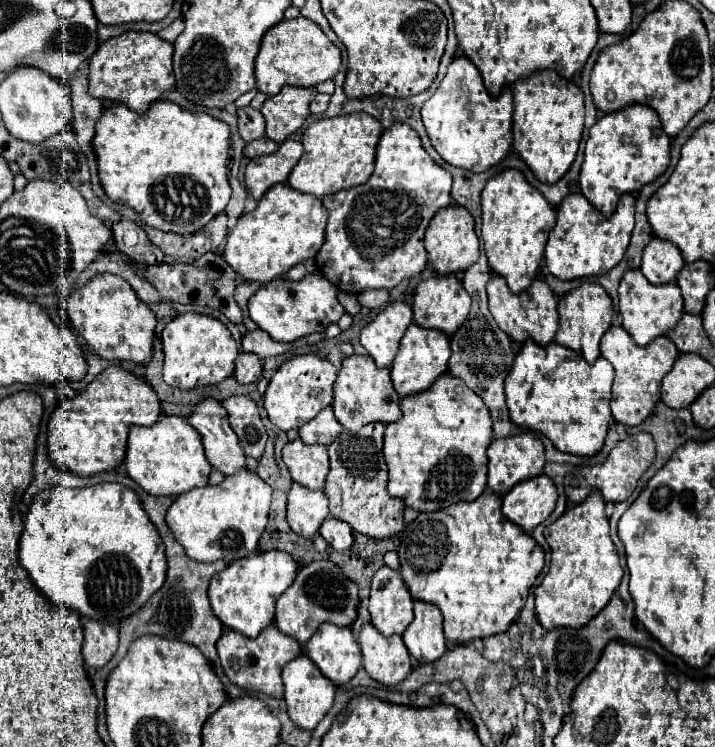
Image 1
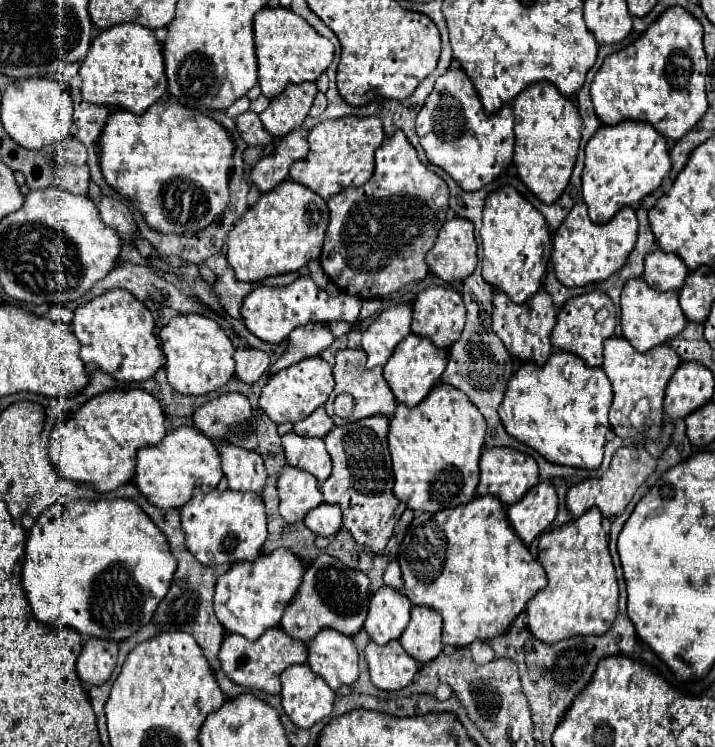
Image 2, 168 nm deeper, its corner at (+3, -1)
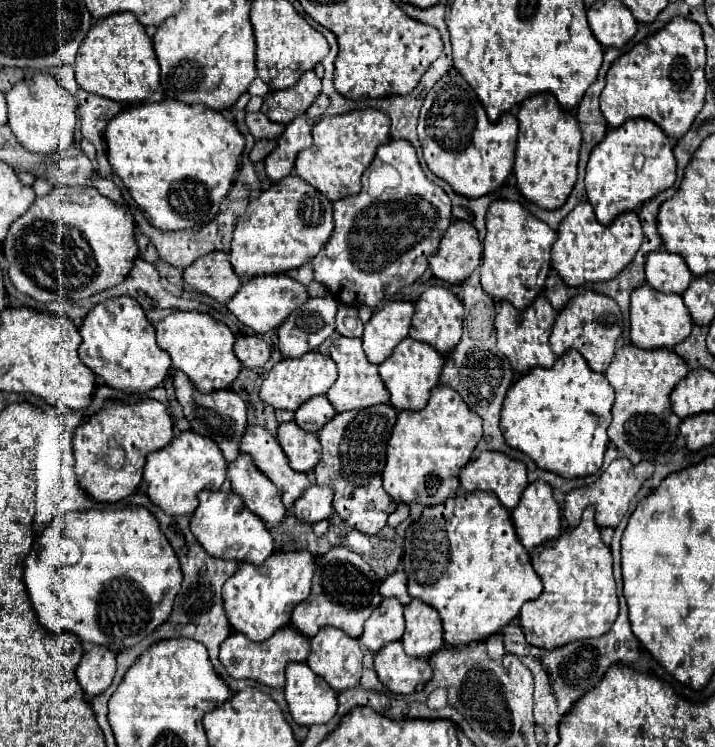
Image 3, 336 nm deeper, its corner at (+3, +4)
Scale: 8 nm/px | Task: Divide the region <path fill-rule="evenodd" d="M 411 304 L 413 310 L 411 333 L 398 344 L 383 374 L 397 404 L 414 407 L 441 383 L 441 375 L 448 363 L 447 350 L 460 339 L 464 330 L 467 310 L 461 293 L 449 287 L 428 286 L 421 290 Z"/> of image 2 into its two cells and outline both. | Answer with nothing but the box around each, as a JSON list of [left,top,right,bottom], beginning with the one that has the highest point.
[[411,286,467,350],[383,332,447,407]]

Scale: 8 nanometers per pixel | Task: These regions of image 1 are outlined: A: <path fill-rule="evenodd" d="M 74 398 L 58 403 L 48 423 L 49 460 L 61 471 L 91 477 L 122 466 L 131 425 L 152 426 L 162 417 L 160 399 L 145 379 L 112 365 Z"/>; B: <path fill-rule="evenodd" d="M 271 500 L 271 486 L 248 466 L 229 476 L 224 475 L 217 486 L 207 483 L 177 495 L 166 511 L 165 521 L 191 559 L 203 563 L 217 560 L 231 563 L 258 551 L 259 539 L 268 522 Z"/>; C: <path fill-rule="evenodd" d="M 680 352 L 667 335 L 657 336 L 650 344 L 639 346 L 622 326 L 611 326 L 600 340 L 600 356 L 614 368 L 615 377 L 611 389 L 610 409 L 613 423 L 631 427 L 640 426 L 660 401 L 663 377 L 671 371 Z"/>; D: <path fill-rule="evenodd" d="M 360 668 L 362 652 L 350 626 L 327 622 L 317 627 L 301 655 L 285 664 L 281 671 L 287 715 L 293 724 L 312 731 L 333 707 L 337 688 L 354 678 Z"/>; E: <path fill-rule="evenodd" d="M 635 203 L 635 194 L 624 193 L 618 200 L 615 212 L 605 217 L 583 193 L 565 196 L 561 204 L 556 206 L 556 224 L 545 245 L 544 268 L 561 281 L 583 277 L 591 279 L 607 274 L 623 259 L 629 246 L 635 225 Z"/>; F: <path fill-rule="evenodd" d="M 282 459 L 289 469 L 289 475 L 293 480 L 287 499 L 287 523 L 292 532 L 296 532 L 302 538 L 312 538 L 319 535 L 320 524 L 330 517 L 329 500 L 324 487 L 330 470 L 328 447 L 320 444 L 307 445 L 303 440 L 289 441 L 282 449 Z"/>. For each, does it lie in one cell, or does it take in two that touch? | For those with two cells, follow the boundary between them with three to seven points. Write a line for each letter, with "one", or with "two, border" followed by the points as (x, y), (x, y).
A: one
B: one
C: one
D: two, border (303, 649), (316, 667), (337, 687)
E: one
F: two, border (293, 482), (300, 483), (311, 489), (321, 489), (323, 491)

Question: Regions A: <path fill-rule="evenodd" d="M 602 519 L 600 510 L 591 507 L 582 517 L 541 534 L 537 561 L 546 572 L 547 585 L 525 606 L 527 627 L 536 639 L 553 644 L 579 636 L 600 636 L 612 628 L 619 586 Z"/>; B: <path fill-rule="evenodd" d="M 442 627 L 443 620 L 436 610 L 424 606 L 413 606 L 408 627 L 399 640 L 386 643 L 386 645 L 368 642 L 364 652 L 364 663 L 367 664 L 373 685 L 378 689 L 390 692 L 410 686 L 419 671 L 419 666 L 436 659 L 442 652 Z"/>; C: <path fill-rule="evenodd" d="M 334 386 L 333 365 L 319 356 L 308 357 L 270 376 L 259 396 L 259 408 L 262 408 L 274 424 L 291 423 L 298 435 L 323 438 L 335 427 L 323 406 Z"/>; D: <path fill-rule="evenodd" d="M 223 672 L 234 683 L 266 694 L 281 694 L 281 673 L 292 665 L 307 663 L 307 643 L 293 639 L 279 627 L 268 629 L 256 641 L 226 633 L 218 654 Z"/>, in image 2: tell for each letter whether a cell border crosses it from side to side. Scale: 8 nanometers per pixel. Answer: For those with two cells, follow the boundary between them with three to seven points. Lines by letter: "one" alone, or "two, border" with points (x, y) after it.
A: one
B: two, border (399, 640), (398, 642), (401, 646), (420, 664)
C: two, border (323, 406), (316, 408), (306, 417), (293, 424)
D: one

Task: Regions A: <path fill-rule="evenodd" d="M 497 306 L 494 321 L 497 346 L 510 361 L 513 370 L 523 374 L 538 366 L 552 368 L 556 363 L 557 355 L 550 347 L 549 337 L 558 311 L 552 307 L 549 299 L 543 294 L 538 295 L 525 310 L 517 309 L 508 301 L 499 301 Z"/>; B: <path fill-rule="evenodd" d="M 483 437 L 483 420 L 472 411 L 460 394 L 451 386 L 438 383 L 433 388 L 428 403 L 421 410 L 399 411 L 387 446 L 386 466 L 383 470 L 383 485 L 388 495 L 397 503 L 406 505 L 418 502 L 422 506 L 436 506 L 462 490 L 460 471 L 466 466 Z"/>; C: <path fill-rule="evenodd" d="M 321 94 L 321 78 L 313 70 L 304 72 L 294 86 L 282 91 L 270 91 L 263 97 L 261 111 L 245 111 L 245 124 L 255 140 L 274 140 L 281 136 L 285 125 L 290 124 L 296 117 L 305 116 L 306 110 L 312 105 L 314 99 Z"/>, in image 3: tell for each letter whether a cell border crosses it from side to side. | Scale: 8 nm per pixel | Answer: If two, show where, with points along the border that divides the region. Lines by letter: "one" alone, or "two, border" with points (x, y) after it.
A: one
B: one
C: two, border (260, 111), (271, 121), (284, 125)

